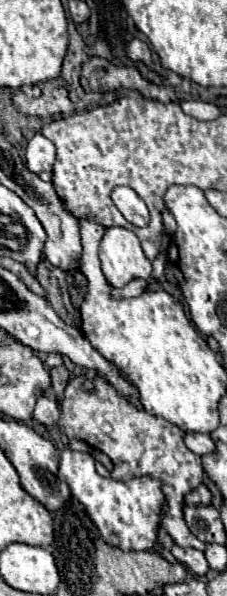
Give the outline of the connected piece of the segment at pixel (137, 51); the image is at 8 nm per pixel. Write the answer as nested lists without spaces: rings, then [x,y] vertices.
[[[140,39],[128,41],[126,53],[128,53],[128,57],[130,57],[132,61],[142,61],[142,63],[146,63],[148,67],[152,65],[152,53],[150,53],[150,47],[148,47],[144,41],[140,41]]]

